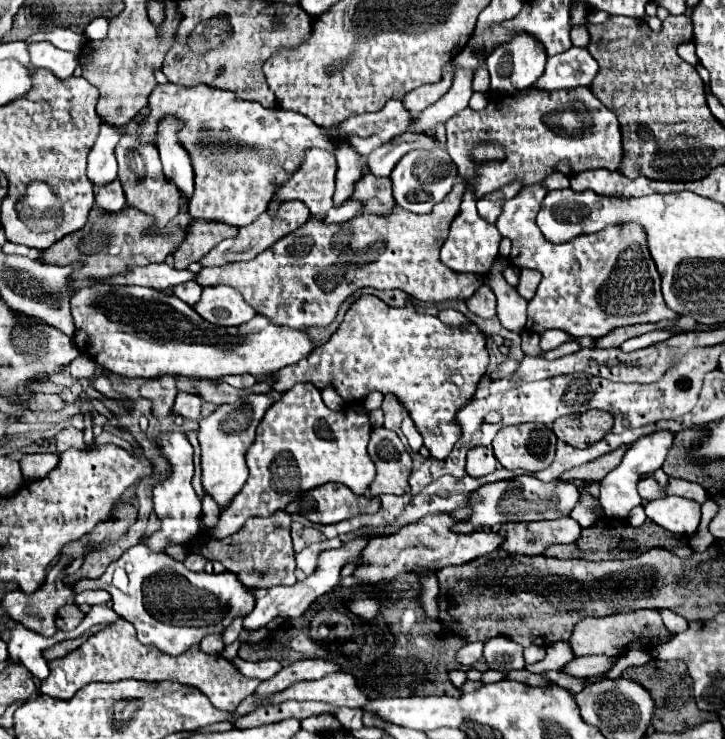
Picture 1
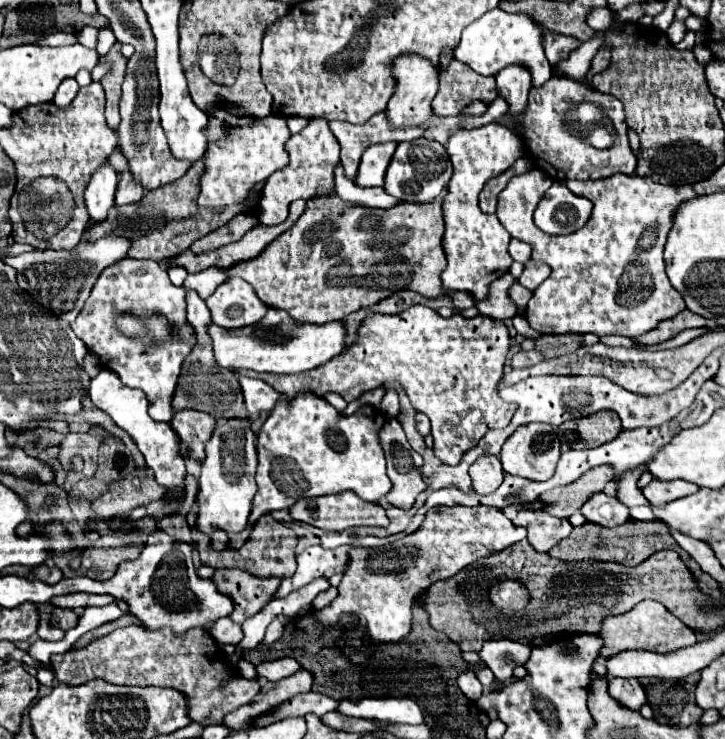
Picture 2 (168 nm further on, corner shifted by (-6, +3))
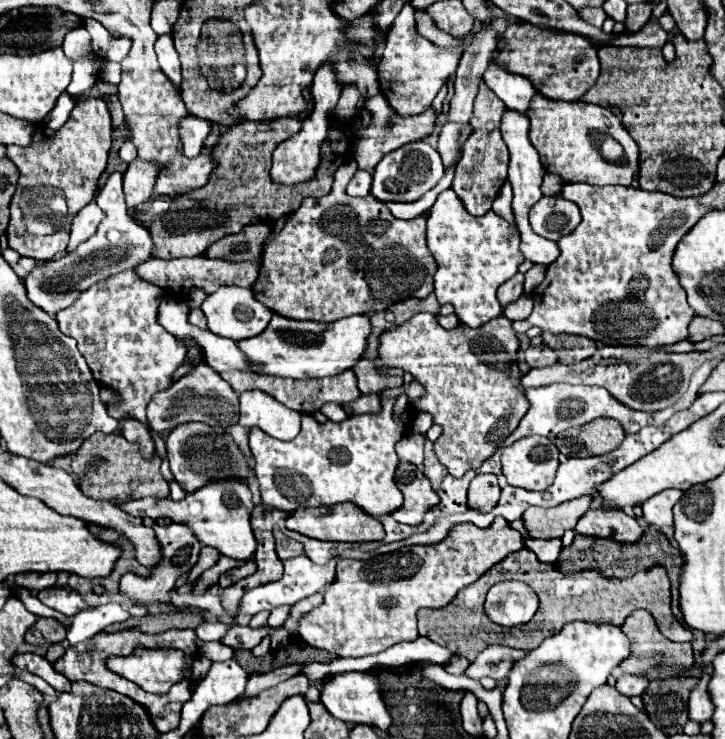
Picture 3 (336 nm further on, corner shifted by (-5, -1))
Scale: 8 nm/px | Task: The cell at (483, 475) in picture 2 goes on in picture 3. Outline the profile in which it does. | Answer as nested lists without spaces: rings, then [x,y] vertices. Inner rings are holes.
[[[480,473],[472,479],[468,487],[468,505],[480,511],[490,511],[500,497],[498,477],[494,473]]]

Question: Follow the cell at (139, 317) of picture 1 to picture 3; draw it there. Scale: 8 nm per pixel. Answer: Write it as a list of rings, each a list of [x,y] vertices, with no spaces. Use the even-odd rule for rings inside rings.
[[[274,313],[270,327],[254,339],[236,341],[240,351],[250,359],[250,371],[260,375],[278,375],[292,379],[338,375],[352,369],[366,349],[370,321],[366,315],[352,315],[330,325],[316,321],[294,321]]]

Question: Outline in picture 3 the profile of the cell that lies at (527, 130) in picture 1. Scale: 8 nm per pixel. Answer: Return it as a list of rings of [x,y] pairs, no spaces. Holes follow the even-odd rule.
[[[534,95],[530,103],[530,141],[538,149],[546,171],[562,177],[564,183],[586,181],[590,185],[630,185],[638,169],[638,145],[628,135],[614,113],[606,107],[584,101],[554,101],[544,95]],[[590,131],[610,133],[624,150],[624,163],[606,161],[590,141]]]

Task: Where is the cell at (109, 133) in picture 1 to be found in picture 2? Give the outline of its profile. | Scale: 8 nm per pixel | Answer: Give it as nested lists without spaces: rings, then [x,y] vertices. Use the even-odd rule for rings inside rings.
[[[105,163],[95,171],[91,183],[85,189],[85,207],[89,213],[89,225],[103,223],[107,219],[107,211],[115,205],[115,189],[117,189],[117,173]]]

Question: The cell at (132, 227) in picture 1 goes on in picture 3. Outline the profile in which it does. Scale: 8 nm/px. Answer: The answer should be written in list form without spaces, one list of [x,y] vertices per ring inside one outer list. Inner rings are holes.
[[[244,121],[232,129],[228,129],[222,139],[210,149],[214,161],[226,167],[226,175],[232,179],[218,177],[220,173],[212,173],[206,187],[188,191],[186,195],[178,195],[178,199],[148,199],[142,203],[144,207],[136,209],[134,219],[140,221],[154,239],[154,257],[160,259],[174,259],[174,257],[194,257],[202,255],[206,247],[224,235],[238,233],[244,225],[250,223],[264,223],[268,219],[278,219],[282,215],[294,213],[306,197],[320,197],[326,195],[334,181],[334,171],[342,161],[346,161],[352,153],[336,155],[334,165],[318,167],[316,177],[300,183],[296,187],[276,185],[270,179],[270,165],[272,165],[272,151],[274,147],[294,135],[300,125],[256,125]]]

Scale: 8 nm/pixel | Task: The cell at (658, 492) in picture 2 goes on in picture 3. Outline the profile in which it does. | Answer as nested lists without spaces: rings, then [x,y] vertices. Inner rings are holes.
[[[666,489],[666,491],[660,491],[658,495],[646,499],[646,503],[642,503],[644,519],[658,529],[672,527],[672,507],[680,501],[682,495],[684,493],[678,489]]]

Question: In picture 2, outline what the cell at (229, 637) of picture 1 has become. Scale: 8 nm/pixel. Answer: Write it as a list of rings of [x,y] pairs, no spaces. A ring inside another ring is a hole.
[[[239,569],[215,571],[213,581],[219,593],[231,597],[235,609],[229,615],[229,619],[235,623],[243,623],[245,619],[261,611],[263,605],[269,603],[271,591],[275,591],[275,587],[279,587],[281,583],[281,579],[251,577],[247,571]]]

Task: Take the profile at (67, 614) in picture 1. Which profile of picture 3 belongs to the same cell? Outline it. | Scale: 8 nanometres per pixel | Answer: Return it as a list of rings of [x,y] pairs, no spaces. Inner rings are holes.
[[[40,617],[36,625],[32,625],[26,633],[26,643],[44,645],[44,643],[60,643],[66,639],[66,627],[52,617]]]

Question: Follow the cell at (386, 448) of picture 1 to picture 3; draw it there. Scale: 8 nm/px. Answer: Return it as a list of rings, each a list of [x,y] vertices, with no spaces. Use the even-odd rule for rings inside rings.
[[[402,461],[396,471],[396,483],[404,495],[404,503],[398,511],[392,511],[392,517],[406,525],[422,523],[424,511],[440,501],[436,491],[430,487],[430,481],[418,467]]]

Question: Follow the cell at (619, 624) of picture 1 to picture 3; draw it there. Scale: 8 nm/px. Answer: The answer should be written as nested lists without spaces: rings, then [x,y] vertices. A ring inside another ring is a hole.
[[[634,611],[630,617],[626,617],[626,623],[620,627],[622,633],[630,639],[632,643],[632,653],[628,659],[624,659],[618,667],[622,673],[632,673],[632,675],[644,675],[654,665],[678,665],[678,667],[690,667],[694,663],[694,651],[690,643],[674,643],[666,639],[660,631],[658,625],[654,623],[654,617],[648,611]]]

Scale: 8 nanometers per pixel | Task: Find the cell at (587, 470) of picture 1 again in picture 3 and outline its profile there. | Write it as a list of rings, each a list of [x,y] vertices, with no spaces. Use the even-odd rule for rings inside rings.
[[[584,495],[550,509],[528,507],[522,515],[524,527],[532,537],[540,537],[540,539],[562,537],[564,531],[572,529],[580,519],[580,515],[586,509],[590,509],[590,503],[592,503],[592,495]]]

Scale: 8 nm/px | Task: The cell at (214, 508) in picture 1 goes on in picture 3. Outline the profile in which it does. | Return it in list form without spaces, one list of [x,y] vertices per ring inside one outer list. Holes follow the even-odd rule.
[[[204,547],[202,551],[200,551],[200,557],[198,557],[198,563],[192,567],[192,571],[190,571],[190,581],[194,581],[194,579],[198,579],[206,569],[210,569],[216,561],[218,561],[218,551],[214,551],[214,547]]]

